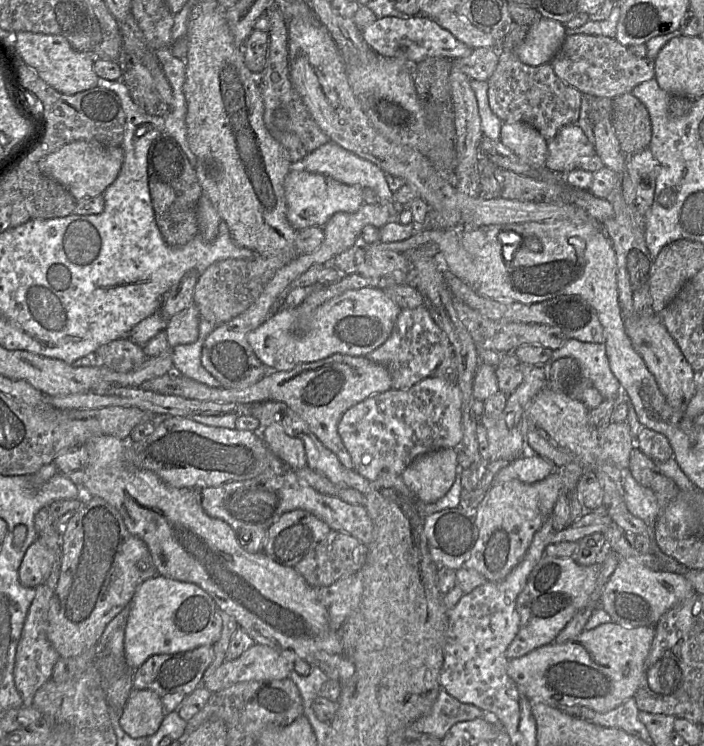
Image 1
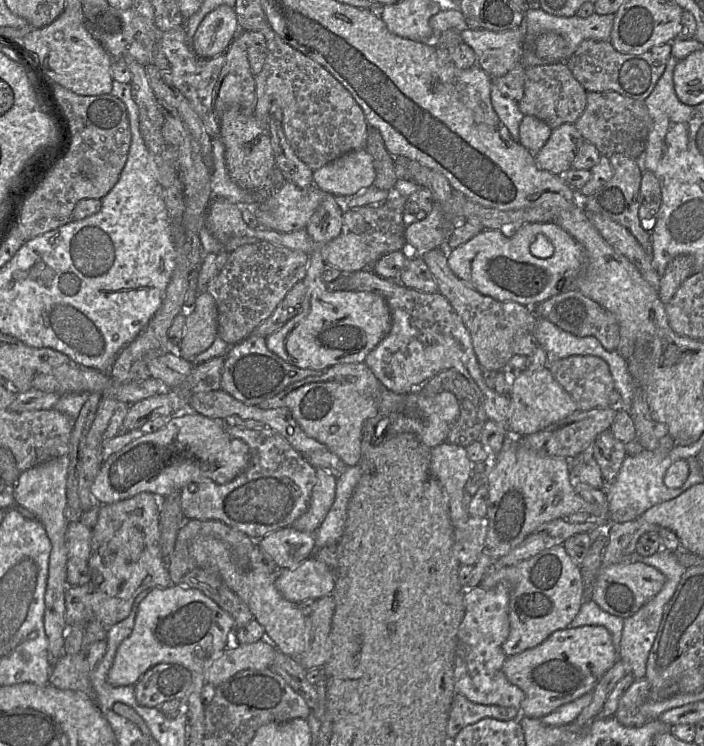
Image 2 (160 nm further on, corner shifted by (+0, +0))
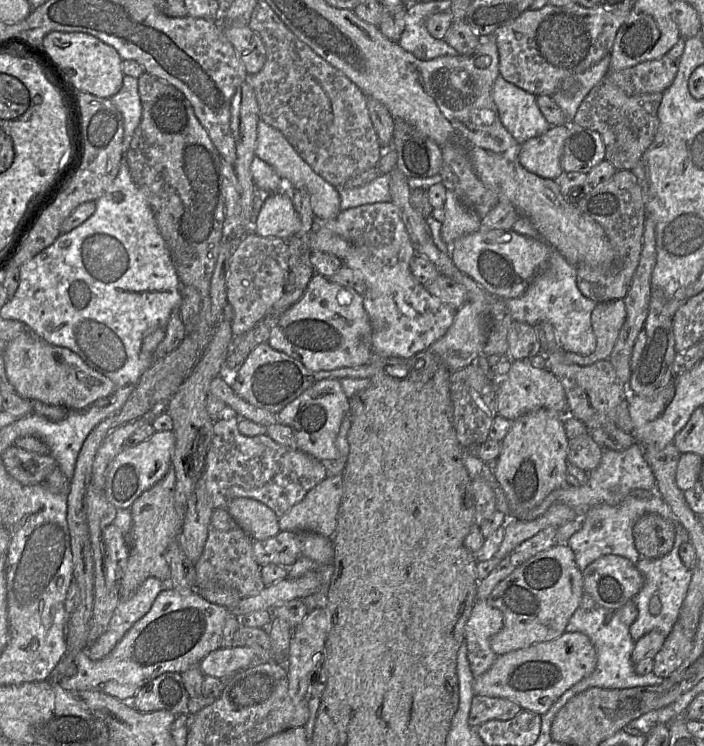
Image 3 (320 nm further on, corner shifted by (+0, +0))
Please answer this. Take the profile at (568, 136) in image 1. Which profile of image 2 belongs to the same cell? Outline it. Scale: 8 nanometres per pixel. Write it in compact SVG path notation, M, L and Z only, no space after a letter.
M564 123L552 130L545 145L534 154L535 163L544 171L563 176L572 168L584 141L575 123Z

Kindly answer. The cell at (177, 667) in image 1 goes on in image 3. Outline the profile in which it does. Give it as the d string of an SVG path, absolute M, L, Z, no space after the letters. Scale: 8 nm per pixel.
M166 672L144 684L129 703L140 712L167 710L177 716L186 712L188 700L181 674Z

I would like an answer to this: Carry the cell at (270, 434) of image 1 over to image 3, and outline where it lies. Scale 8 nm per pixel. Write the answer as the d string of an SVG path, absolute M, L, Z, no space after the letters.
M328 475L279 518L280 531L314 532L332 538L343 493L343 476Z

